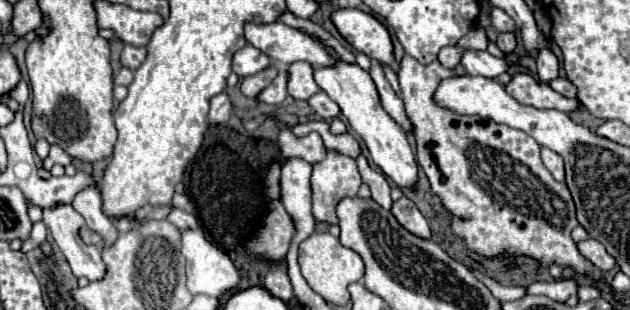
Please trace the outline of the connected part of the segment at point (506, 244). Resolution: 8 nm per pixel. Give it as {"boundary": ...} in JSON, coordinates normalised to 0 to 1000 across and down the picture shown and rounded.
{"boundary":[[[649,177],[637,190],[630,229],[637,313],[643,326],[643,358],[656,397],[656,435],[662,455],[662,526],[681,571],[687,623],[716,687],[716,745],[738,777],[738,797],[744,810],[773,835],[795,829],[814,842],[833,823],[849,835],[856,861],[887,848],[890,861],[906,861],[913,881],[941,906],[960,906],[957,874],[951,861],[941,861],[941,848],[935,848],[935,835],[916,810],[916,784],[906,765],[906,745],[919,726],[913,706],[910,635],[900,597],[881,584],[859,526],[856,461],[830,423],[789,403],[779,384],[763,384],[757,371],[725,371],[687,332],[687,306],[700,255],[713,255],[719,242],[738,242],[738,223],[732,210],[710,223],[694,190],[681,210],[668,210]]]}

